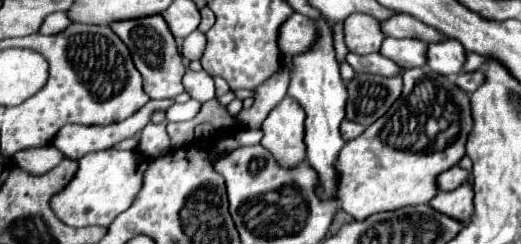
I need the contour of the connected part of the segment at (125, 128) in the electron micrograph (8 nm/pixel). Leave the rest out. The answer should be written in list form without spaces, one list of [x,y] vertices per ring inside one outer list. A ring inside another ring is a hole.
[[[171,99],[165,101],[149,101],[141,111],[131,115],[129,119],[113,125],[63,125],[53,137],[53,145],[69,159],[83,157],[89,151],[109,149],[111,145],[137,135],[147,123],[153,111],[165,111],[173,105]]]

